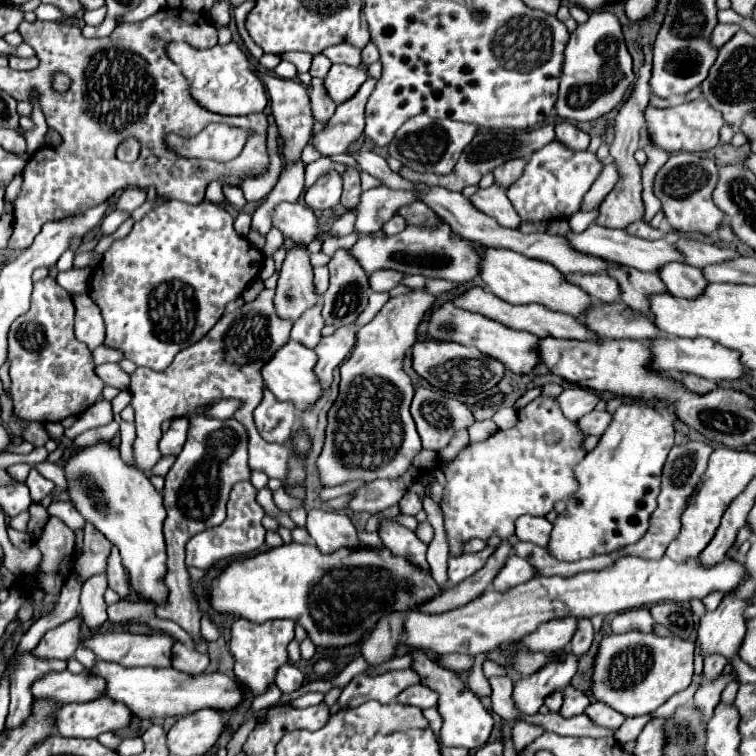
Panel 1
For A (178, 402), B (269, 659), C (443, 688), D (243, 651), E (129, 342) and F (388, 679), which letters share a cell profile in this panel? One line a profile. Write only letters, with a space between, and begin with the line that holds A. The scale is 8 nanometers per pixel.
A
B D
C
E
F

